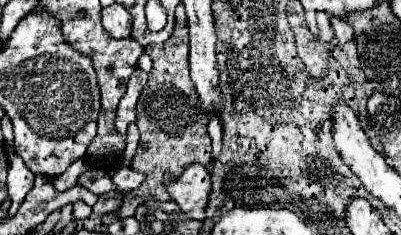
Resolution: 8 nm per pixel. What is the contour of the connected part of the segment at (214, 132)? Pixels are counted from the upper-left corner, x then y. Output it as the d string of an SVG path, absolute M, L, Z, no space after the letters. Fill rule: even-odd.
M215 114L208 115L208 118L208 132L212 142L212 160L216 160L222 149L222 126Z

